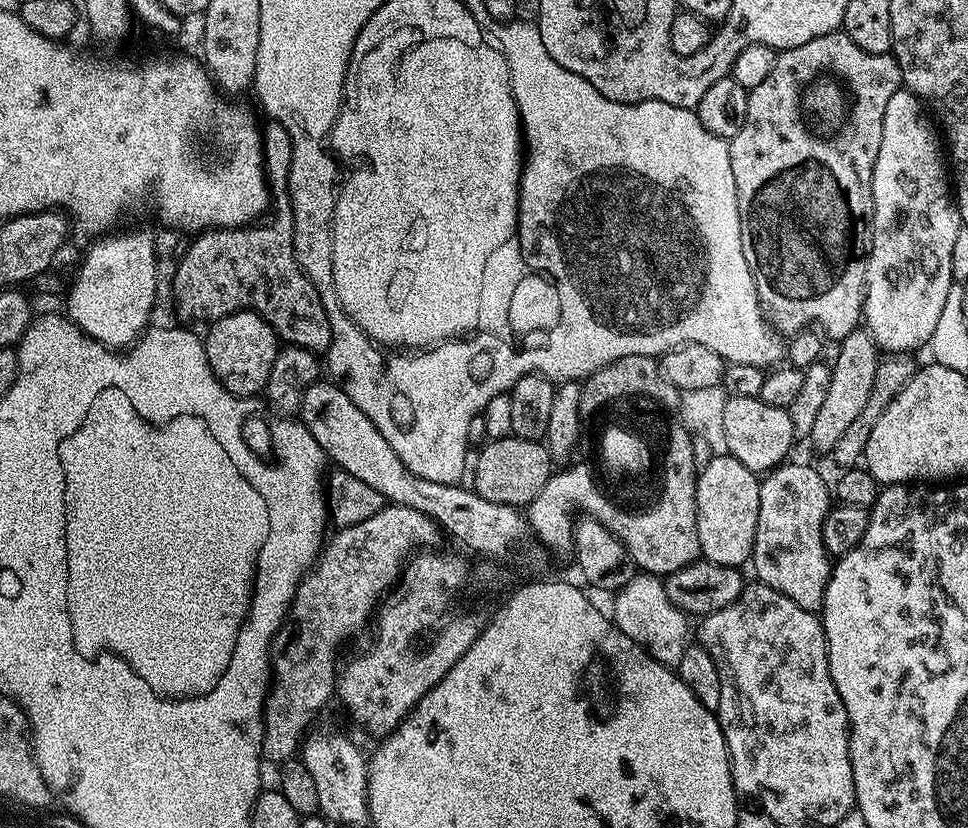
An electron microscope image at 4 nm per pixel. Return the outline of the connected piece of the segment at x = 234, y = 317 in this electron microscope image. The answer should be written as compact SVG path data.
M235 312L224 316L221 320L211 321L207 325L208 336L203 337L206 358L210 362L210 370L214 370L216 381L230 394L237 398L256 398L267 389L270 370L274 366L274 358L278 351L278 337L275 330L256 312Z

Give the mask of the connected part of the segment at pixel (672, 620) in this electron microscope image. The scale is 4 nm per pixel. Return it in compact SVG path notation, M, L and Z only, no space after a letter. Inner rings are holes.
M643 570L637 571L635 574L637 576L632 576L629 580L627 577L615 589L614 595L616 597L612 600L610 619L613 624L618 626L618 630L622 630L622 634L626 634L626 638L634 638L634 642L638 642L638 646L645 648L658 662L674 666L682 658L682 650L686 650L686 646L690 643L690 636L688 636L689 617L678 606L674 606L674 602L670 602L670 598L666 598L664 582L659 575Z

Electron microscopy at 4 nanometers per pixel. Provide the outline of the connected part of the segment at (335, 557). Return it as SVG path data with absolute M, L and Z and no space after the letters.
M388 504L387 506L381 508L381 510L373 511L371 514L368 514L364 520L358 520L356 525L341 527L339 531L336 532L338 533L337 536L334 537L333 540L331 537L331 539L329 539L327 543L323 545L320 555L316 557L315 564L313 564L312 567L305 572L304 579L301 580L298 587L296 587L296 593L292 599L292 605L288 607L288 615L284 617L284 623L281 624L280 629L276 631L270 645L270 664L274 669L274 679L271 681L268 689L268 697L264 699L264 747L262 749L263 759L267 761L267 763L269 760L273 766L279 766L283 764L284 761L293 759L293 757L297 755L298 749L301 747L301 736L305 729L309 727L307 724L311 720L312 714L318 711L319 708L331 698L331 696L333 699L334 693L336 692L338 663L336 664L336 648L334 645L332 645L332 640L334 643L338 644L341 642L341 640L346 639L347 636L354 635L355 632L367 622L367 620L369 623L370 617L377 611L378 601L381 599L382 594L387 593L389 589L393 587L394 581L397 579L397 577L399 577L402 571L402 561L409 555L409 553L413 551L411 548L414 547L415 544L424 544L420 546L435 545L432 543L434 543L436 540L436 532L438 533L438 525L436 521L432 519L432 517L422 514L418 510L404 508L400 504Z

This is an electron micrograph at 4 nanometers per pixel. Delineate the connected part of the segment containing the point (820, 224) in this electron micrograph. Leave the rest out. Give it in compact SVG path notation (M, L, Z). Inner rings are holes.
M837 30L822 38L806 42L806 46L783 49L777 55L770 74L766 74L766 78L762 78L762 82L758 82L758 86L751 88L748 93L746 122L728 145L730 170L734 170L734 186L738 194L742 254L746 254L746 262L750 266L752 277L756 279L756 293L760 299L760 306L764 309L767 319L781 333L795 334L809 326L818 326L825 337L833 336L833 341L839 342L851 332L857 331L861 323L864 311L864 279L868 269L866 245L869 243L872 227L874 162L878 158L878 146L882 146L882 118L886 115L886 106L901 86L900 67L895 56L870 54L854 46L854 42L850 42L850 38L843 30Z

